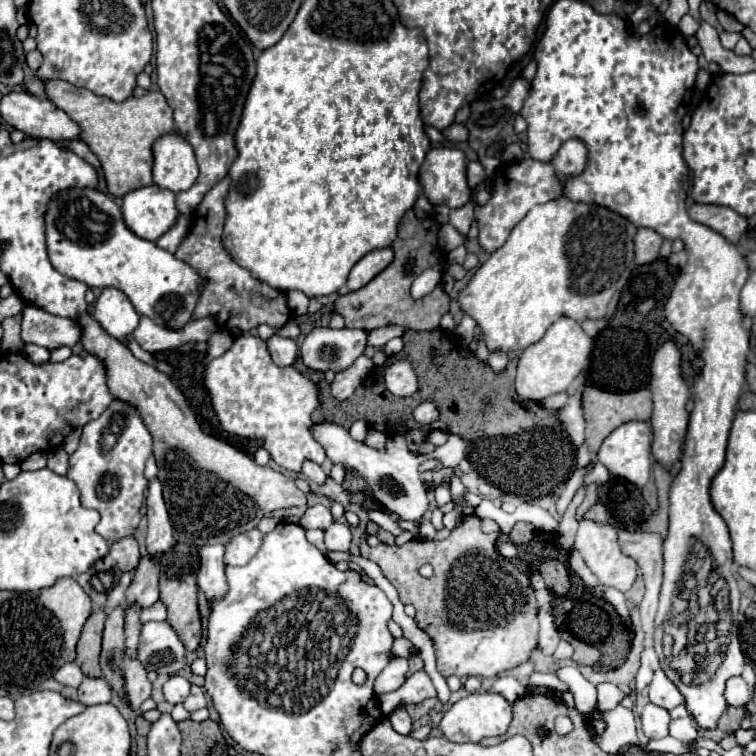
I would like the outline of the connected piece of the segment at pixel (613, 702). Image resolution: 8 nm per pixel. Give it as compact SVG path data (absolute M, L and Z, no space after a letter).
M600 684L598 686L598 710L614 708L622 702L622 698L628 697L628 695L622 694L614 684Z

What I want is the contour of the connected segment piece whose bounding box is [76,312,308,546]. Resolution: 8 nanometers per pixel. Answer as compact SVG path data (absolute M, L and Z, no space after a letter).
M80 312L76 322L82 328L82 348L102 360L106 368L112 398L134 406L152 434L152 454L158 464L156 478L164 486L162 496L176 542L186 546L226 544L230 538L256 528L274 510L306 506L306 494L296 488L294 480L268 466L258 466L228 442L204 434L186 398L164 372L134 358L128 346L108 336L88 312Z

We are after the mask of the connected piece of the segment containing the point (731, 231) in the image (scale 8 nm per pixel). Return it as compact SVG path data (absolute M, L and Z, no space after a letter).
M694 204L690 208L690 218L698 224L708 226L710 230L722 234L728 242L738 244L740 236L746 232L746 218L736 214L734 210L726 206L714 206L714 204Z

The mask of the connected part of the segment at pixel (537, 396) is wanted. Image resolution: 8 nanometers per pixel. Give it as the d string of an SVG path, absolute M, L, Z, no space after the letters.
M560 318L558 322L554 322L546 330L544 338L528 346L518 360L518 374L516 374L518 396L540 402L550 394L564 392L570 386L570 382L586 368L586 362L592 352L592 344L594 344L592 338L580 328L576 320Z

